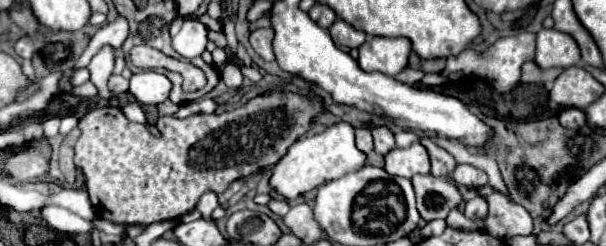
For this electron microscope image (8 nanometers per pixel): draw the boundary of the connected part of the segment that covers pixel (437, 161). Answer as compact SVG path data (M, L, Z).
M421 137L421 143L427 147L429 157L431 157L431 175L433 177L447 177L447 175L451 175L453 169L457 167L455 159L445 149L435 145L429 137Z

